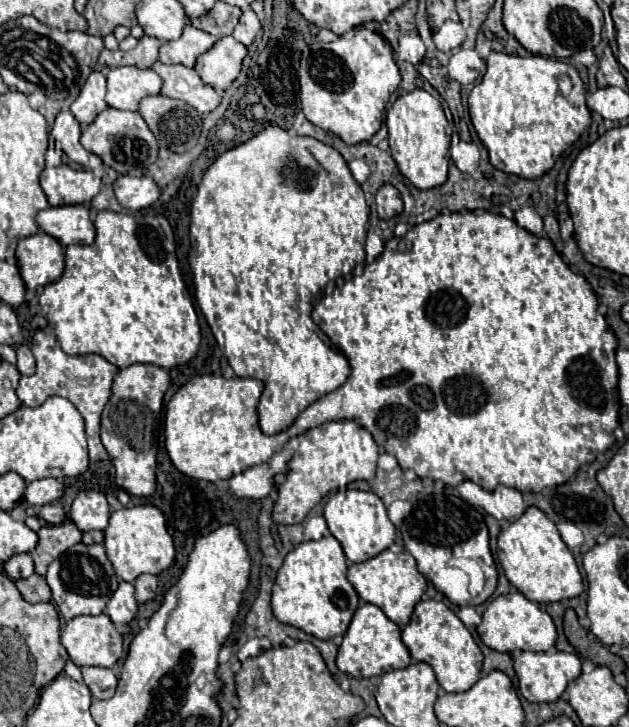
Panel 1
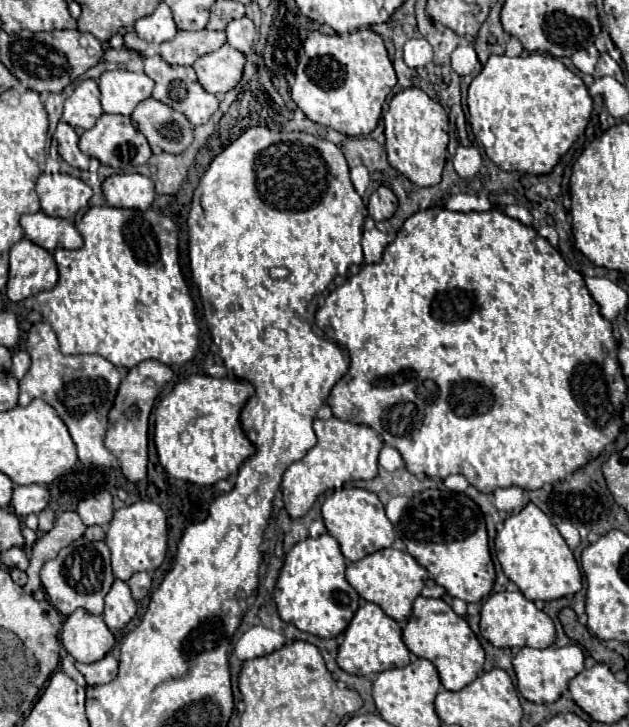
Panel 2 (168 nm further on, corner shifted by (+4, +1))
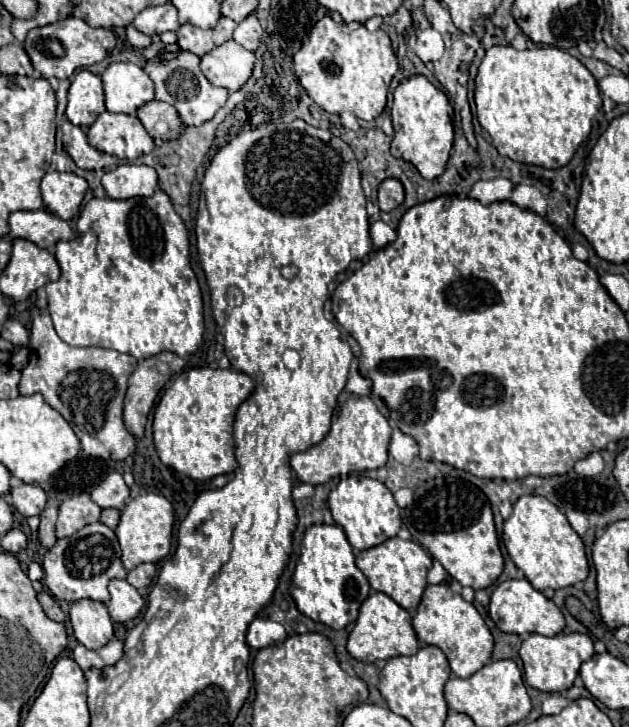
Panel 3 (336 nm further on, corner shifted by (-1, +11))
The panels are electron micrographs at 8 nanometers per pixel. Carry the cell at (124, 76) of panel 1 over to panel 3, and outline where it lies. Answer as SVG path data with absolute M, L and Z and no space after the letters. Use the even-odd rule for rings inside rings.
M111 63L101 75L105 89L105 107L111 113L135 115L135 111L153 101L153 81L135 63Z

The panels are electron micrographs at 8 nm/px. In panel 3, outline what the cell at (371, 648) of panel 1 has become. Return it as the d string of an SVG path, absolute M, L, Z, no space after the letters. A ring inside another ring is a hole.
M371 593L359 609L359 617L347 641L347 651L351 653L351 657L355 657L357 661L375 663L377 659L391 659L395 655L415 655L417 649L419 641L411 625L411 615L389 595Z

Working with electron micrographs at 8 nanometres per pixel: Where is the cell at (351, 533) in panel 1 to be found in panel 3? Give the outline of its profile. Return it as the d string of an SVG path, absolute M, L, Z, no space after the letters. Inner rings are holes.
M355 475L341 479L339 485L329 493L329 509L335 523L343 527L351 547L355 549L371 549L381 545L383 541L395 537L401 527L401 511L393 499L393 493L377 479Z

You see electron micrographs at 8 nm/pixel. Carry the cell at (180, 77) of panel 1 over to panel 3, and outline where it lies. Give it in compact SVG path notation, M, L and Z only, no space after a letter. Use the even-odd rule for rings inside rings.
M187 51L163 53L153 61L147 61L145 73L155 83L155 99L173 105L185 125L199 127L209 121L227 101L227 91L223 87L213 87L199 69L199 57Z

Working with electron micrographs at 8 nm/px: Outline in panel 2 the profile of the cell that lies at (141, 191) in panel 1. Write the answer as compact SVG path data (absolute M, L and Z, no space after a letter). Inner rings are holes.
M140 173L112 175L102 183L102 191L112 207L138 209L138 211L146 211L156 197L152 179Z

